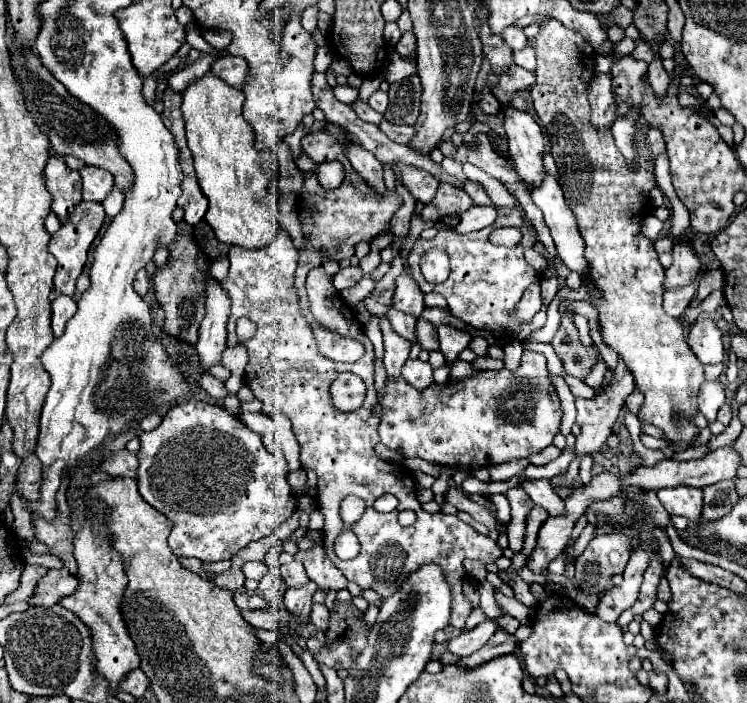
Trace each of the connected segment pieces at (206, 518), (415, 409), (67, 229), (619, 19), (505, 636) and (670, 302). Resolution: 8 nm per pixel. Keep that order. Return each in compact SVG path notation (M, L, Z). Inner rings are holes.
M201 400L177 404L165 414L159 428L143 432L139 442L139 494L173 522L169 548L177 558L195 556L201 562L229 560L249 542L271 536L297 510L297 496L287 496L289 468L287 464L283 468L283 456L271 454L255 432L219 406Z
M529 350L523 352L517 370L477 370L463 380L431 384L425 390L413 388L403 378L387 378L379 402L383 406L379 436L387 448L403 458L423 458L457 470L503 464L541 452L553 444L563 416L545 356Z
M81 202L73 216L61 224L61 228L51 236L51 242L49 242L49 252L57 258L57 272L55 272L55 278L53 278L53 286L57 292L65 294L65 296L71 296L75 298L77 292L75 292L75 282L79 278L79 274L83 272L83 266L87 262L87 252L89 252L89 246L93 244L95 236L99 234L101 226L103 226L103 220L105 220L105 212L103 212L103 206L97 204L97 202Z
M619 6L619 8L615 8L609 16L599 16L599 20L601 20L601 24L603 24L603 30L607 30L611 24L619 24L621 28L627 28L633 20L631 20L631 10L627 10L625 6Z
M497 630L491 636L491 640L483 648L479 648L477 652L465 656L465 658L457 658L451 652L443 652L439 656L439 662L441 664L457 664L461 668L475 668L475 666L479 666L483 662L489 662L489 660L493 660L493 658L497 658L501 654L515 652L515 648L517 648L517 638L513 634L509 634L509 632L505 632L505 630Z
M695 284L687 286L687 288L681 288L681 290L669 290L669 292L665 292L665 296L663 296L663 308L665 308L665 312L669 316L673 316L673 318L683 316L685 308L695 298L695 292L697 292Z

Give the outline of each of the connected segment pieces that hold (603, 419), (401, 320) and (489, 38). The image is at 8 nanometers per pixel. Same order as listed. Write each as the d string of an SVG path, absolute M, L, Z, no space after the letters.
M619 358L617 362L617 370L613 370L611 374L611 382L609 386L597 394L595 398L591 400L585 400L585 398L577 398L577 424L581 426L581 434L577 436L577 454L595 454L595 452L601 452L603 446L605 446L605 440L611 436L613 432L613 424L621 412L621 406L625 404L625 398L635 390L635 384L633 384L633 374L629 372L629 368L625 368L625 360Z
M395 306L389 308L387 312L387 318L391 322L391 326L395 328L395 332L403 338L407 338L409 342L417 342L417 332L415 332L415 318L409 316L409 314L403 314L403 312L397 312Z
M485 32L483 40L483 56L489 60L491 64L491 72L495 76L501 76L509 70L509 66L513 64L513 50L505 44L503 36L493 36L493 32Z

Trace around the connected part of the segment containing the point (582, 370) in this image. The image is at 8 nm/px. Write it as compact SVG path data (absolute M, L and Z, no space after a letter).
M569 312L561 314L561 326L551 344L557 352L557 356L563 360L565 372L571 376L577 376L581 380L591 372L591 366L599 354L597 346L585 348L579 342L579 332L577 332L577 328L573 324L573 316Z

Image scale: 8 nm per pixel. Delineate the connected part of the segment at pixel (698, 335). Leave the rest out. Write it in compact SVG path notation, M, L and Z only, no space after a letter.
M711 318L699 320L687 336L687 344L701 364L719 364L725 358L721 330Z

